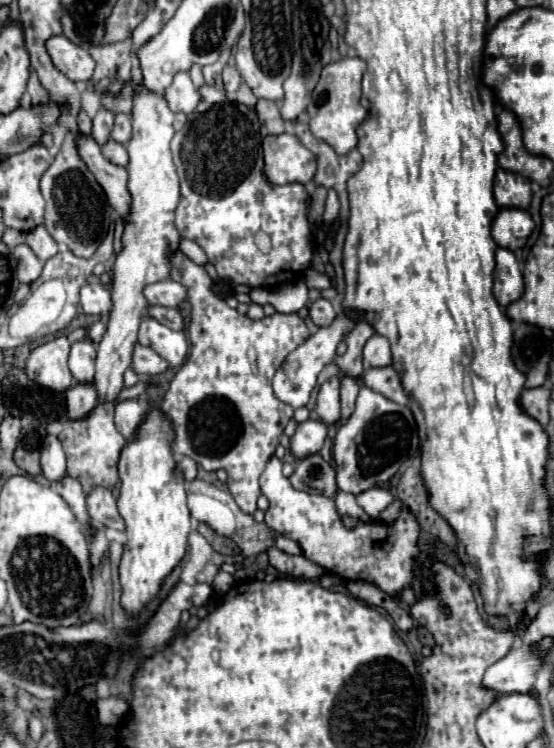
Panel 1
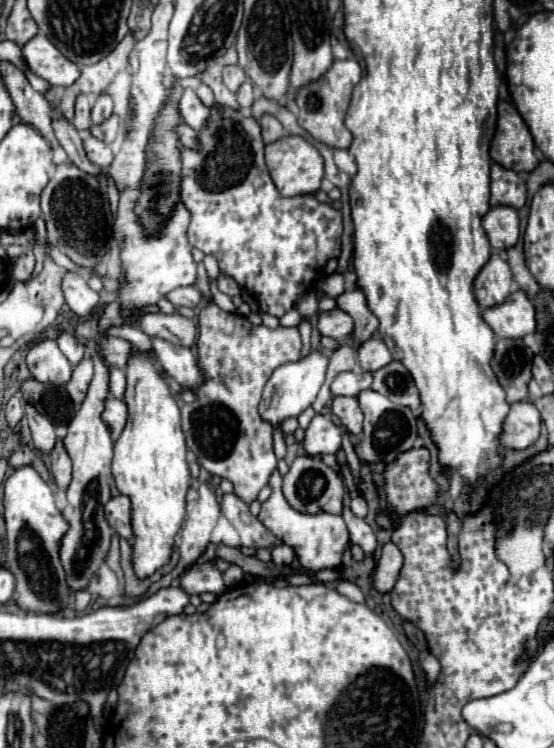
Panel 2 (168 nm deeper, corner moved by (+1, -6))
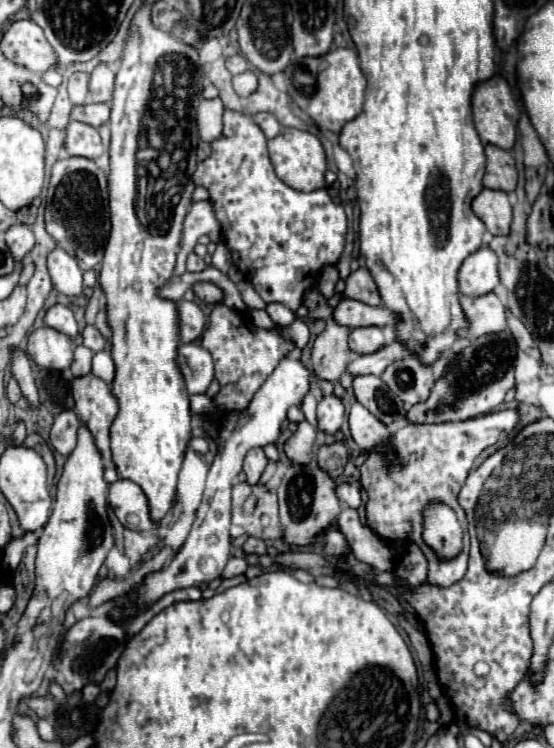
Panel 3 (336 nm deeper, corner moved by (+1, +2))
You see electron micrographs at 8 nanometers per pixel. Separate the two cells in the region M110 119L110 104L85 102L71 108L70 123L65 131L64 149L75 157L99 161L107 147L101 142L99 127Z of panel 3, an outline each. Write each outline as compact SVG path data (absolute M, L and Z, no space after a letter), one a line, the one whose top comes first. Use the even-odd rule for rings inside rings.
M85 102L83 105L74 105L71 108L70 120L87 123L98 128L110 119L110 104Z
M70 120L64 140L64 149L71 156L99 161L97 157L105 157L107 153L107 147L101 142L99 129L87 123Z

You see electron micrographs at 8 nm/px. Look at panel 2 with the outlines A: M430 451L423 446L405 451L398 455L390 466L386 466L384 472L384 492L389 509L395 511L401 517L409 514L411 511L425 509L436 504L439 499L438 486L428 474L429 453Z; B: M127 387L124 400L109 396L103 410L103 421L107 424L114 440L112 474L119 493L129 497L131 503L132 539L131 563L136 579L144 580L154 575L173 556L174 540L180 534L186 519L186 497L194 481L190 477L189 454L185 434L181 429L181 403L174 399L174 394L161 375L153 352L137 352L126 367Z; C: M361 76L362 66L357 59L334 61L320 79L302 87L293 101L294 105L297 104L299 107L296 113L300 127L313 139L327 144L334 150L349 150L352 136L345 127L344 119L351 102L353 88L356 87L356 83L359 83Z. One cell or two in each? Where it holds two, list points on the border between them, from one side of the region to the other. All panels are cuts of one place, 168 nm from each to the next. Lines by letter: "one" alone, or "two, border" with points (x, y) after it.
A: one
B: two, border (124, 400), (128, 415), (120, 435), (114, 440)
C: one

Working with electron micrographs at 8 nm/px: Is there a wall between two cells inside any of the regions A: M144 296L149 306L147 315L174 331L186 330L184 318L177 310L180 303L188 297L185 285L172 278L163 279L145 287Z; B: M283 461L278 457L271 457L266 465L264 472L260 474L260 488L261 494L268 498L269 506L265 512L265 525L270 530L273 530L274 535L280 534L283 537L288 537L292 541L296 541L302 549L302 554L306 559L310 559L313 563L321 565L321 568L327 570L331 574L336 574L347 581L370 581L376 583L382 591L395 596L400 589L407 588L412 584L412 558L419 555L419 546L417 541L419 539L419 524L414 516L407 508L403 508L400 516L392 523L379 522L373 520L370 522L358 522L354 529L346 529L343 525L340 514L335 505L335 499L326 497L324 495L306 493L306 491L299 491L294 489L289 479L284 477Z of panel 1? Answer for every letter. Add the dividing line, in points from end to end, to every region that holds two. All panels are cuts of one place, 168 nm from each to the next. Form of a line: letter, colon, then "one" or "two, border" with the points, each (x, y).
A: two, border (148, 305), (157, 304), (176, 308)
B: one

